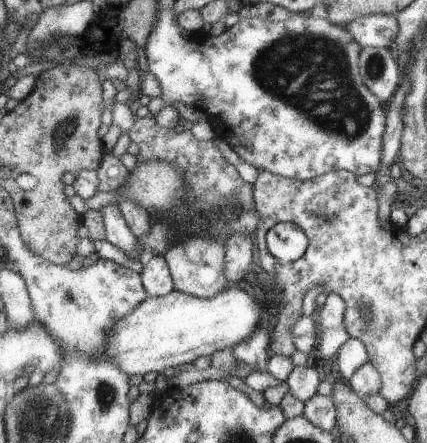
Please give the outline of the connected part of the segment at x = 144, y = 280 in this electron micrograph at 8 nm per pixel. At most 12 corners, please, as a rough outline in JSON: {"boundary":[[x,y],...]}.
{"boundary":[[161,254],[142,265],[140,280],[149,298],[174,289]]}

